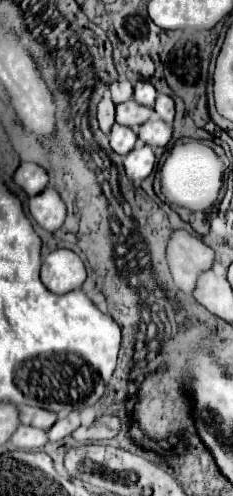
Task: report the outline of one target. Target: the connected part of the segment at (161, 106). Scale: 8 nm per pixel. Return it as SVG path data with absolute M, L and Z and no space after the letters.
M159 94L157 102L155 102L155 114L157 114L157 118L165 120L167 124L173 124L173 116L175 116L173 100L169 96L165 96L165 94Z

